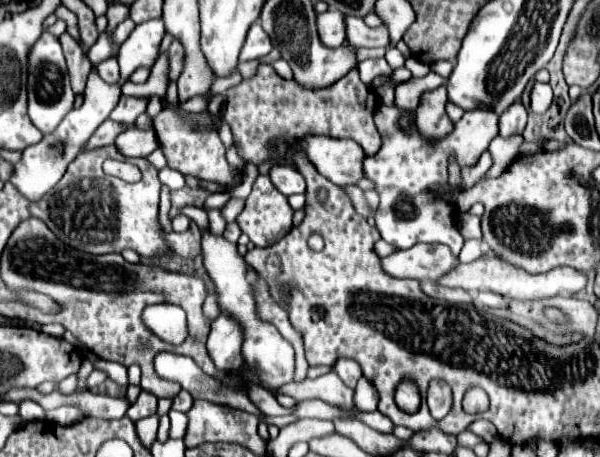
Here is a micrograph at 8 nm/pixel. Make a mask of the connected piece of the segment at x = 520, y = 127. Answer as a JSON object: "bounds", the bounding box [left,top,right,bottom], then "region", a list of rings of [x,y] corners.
{"bounds":[500,101,528,137],"region":[[[514,101],[500,117],[500,135],[508,137],[512,133],[522,133],[526,127],[528,111],[522,105],[522,101]]]}

